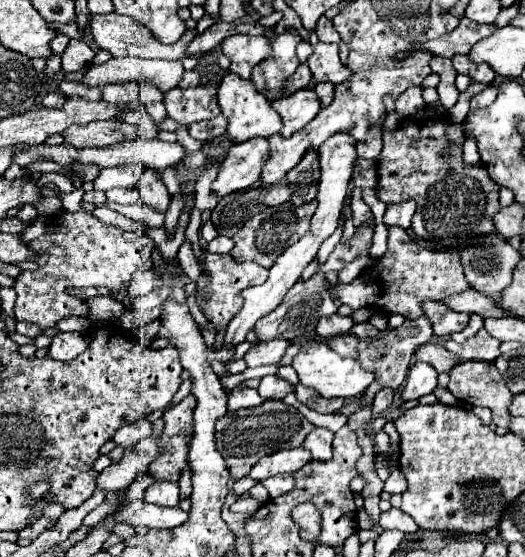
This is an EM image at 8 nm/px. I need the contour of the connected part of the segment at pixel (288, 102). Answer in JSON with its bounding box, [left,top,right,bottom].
[271,88,321,138]

